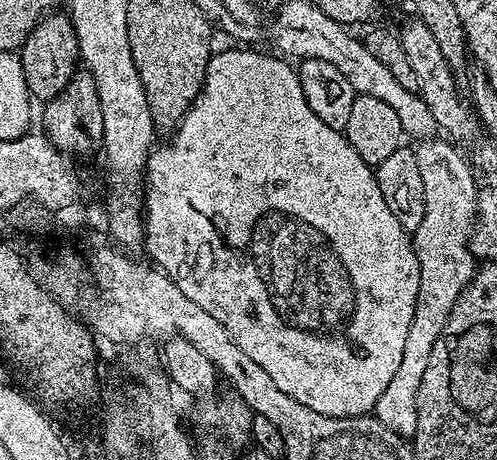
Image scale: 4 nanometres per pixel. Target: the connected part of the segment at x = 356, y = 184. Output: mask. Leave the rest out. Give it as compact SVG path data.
M245 46L233 47L237 48L226 52L217 50L210 55L201 93L172 133L173 141L162 148L161 145L154 147L149 153L143 185L144 251L149 251L148 259L169 276L195 306L203 306L211 318L223 322L239 350L259 362L283 394L291 394L295 402L303 402L303 406L311 406L311 410L328 416L372 413L379 394L387 390L395 370L399 370L399 362L403 362L403 346L407 343L407 330L411 330L411 318L419 298L419 258L415 258L410 233L399 226L399 218L395 218L387 202L383 202L383 190L379 190L374 169L355 154L355 146L349 144L345 133L331 130L331 126L311 114L307 98L303 98L298 69L294 65L292 68L288 59L248 52Z

